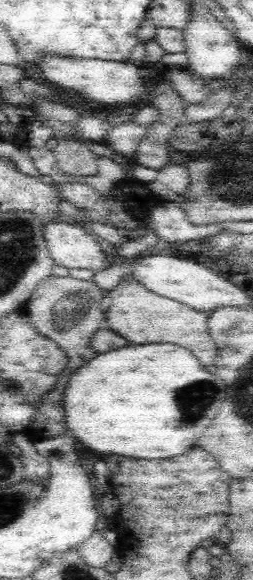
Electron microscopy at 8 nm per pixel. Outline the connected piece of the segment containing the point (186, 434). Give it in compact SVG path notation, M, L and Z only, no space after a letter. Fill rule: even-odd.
M124 346L97 355L70 375L61 400L67 432L92 452L146 460L180 456L196 446L197 440L213 423L222 400L226 398L226 384L222 379L212 369L202 367L193 354L182 346Z

